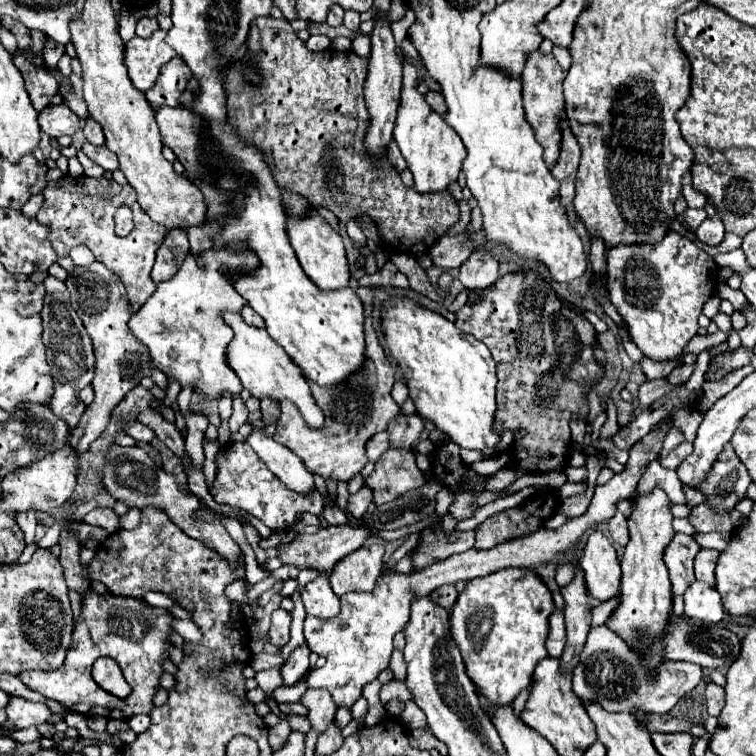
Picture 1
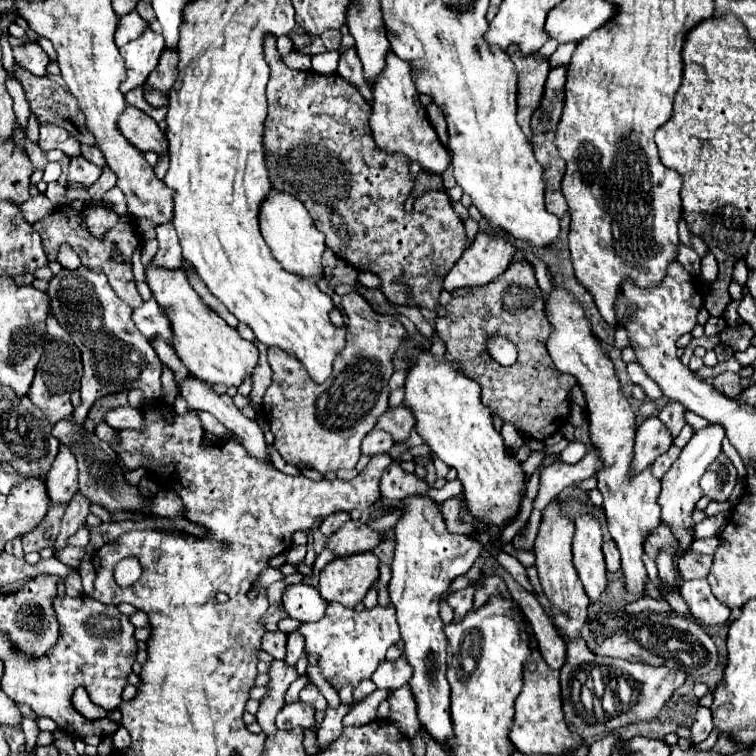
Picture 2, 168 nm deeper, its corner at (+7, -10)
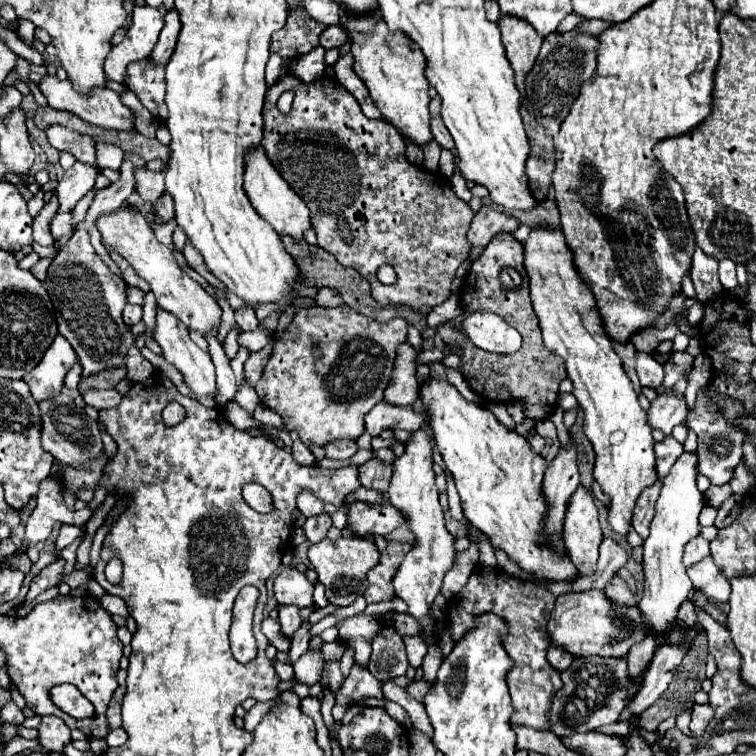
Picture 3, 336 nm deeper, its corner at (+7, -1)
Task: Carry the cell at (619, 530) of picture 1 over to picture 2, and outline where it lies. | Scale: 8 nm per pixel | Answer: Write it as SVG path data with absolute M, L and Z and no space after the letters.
M612 540L604 542L602 552L604 552L604 558L606 558L606 570L608 572L618 572L620 570L620 552L618 552L616 544Z

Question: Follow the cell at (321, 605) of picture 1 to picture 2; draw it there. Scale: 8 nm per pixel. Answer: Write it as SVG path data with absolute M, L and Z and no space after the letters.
M292 584L282 592L282 606L290 618L300 622L314 622L324 616L326 602L310 584Z

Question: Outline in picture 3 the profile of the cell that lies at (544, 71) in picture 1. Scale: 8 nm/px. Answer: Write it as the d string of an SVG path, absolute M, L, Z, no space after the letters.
M502 19L498 25L506 47L506 57L516 71L516 81L524 81L536 63L544 39L540 39L540 35L536 35L528 23L522 23L522 19Z

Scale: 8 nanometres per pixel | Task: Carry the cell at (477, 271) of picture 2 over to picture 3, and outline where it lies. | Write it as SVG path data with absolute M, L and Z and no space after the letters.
M482 207L470 225L468 243L470 247L486 247L500 233L514 233L518 229L518 219L504 215L492 207Z

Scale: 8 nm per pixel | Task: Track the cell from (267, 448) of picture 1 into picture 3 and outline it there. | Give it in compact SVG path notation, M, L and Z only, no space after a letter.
M158 309L156 315L156 329L154 329L154 339L158 341L158 345L162 347L162 357L166 361L170 361L182 375L184 375L184 383L190 387L190 391L196 397L212 397L216 399L218 395L218 387L216 387L216 375L214 375L214 363L208 351L200 349L190 337L188 337L188 329L174 317L174 315L164 315L164 311Z

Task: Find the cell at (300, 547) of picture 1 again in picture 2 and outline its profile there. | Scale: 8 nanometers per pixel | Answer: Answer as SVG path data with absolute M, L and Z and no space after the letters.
M348 520L342 524L338 532L334 532L328 538L326 548L330 548L336 556L350 556L376 548L380 540L382 540L382 532L368 528L360 520Z

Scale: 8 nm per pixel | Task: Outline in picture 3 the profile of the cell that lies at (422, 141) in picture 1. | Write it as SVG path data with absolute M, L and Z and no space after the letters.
M380 11L366 17L354 17L340 13L342 27L346 27L354 55L354 71L356 75L366 83L374 105L382 113L382 117L392 123L400 133L404 133L412 143L424 147L430 143L432 131L430 131L430 97L428 97L428 79L424 75L426 71L426 59L420 47L416 43L408 43L402 35L392 35L388 27L384 27L384 21L380 19Z

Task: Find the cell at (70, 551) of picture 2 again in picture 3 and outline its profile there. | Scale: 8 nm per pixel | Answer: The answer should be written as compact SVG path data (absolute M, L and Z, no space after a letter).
M50 551L50 553L40 553L40 559L32 565L32 571L26 575L26 579L24 579L24 583L26 585L30 585L30 581L32 581L32 577L42 569L42 567L46 567L46 565L50 565L50 563L54 563L56 559L60 559L60 551Z

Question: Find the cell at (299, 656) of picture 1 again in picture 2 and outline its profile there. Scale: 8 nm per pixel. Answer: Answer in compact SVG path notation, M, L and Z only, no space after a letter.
M290 632L288 634L288 642L286 642L286 658L284 662L286 664L296 664L298 658L302 656L304 652L304 636L300 636L300 632Z

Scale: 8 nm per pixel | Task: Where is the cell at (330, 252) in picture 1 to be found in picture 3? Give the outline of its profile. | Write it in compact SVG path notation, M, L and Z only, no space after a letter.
M260 147L260 151L256 151L256 155L252 155L252 159L248 159L248 169L244 173L244 191L250 197L252 207L256 209L256 213L268 221L274 231L278 235L288 235L294 241L304 241L304 233L308 229L312 229L312 221L310 221L310 211L304 205L304 201L288 187L288 183L282 179L282 175L272 167L272 163L268 163L268 157L264 155L264 149Z

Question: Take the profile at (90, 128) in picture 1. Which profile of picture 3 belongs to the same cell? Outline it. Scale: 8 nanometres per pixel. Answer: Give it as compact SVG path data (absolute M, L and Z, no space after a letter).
M96 143L96 165L98 169L120 169L124 159L124 151L120 151L120 147L112 147L106 143Z

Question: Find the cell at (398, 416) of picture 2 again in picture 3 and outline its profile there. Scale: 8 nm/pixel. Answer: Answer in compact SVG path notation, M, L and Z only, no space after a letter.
M404 343L398 351L392 381L384 391L384 401L390 405L412 405L418 399L418 379L416 379L416 349L410 343Z

